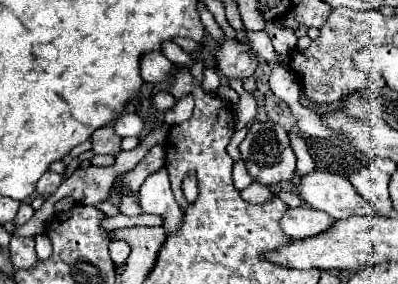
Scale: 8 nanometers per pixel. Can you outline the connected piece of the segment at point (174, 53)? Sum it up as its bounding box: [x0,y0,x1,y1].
[160,41,192,65]

